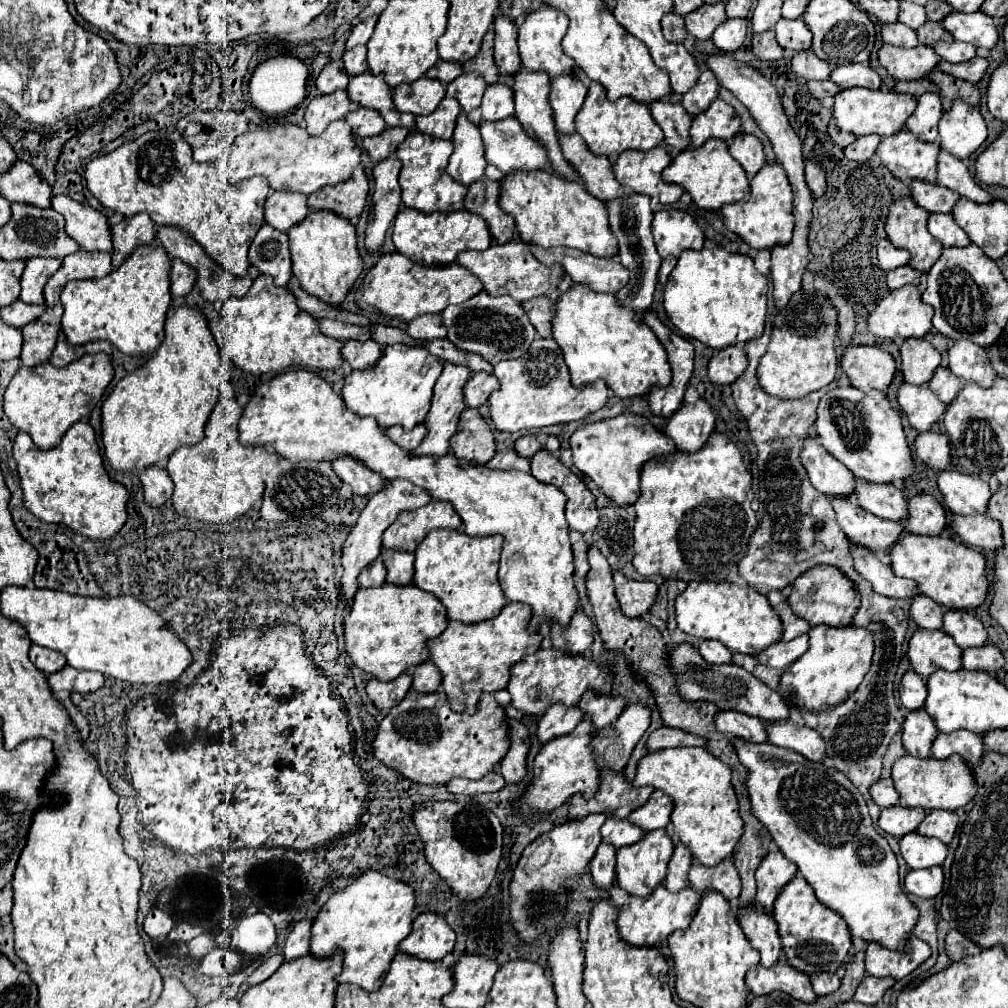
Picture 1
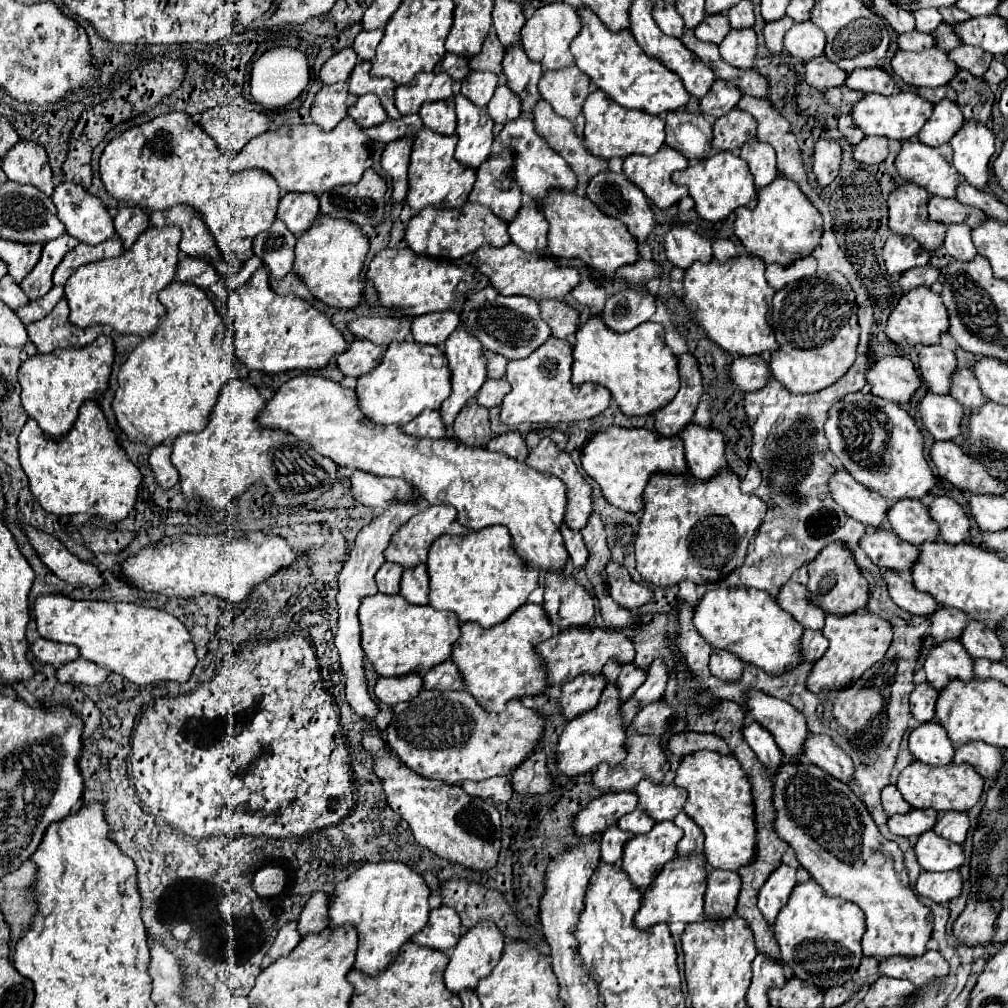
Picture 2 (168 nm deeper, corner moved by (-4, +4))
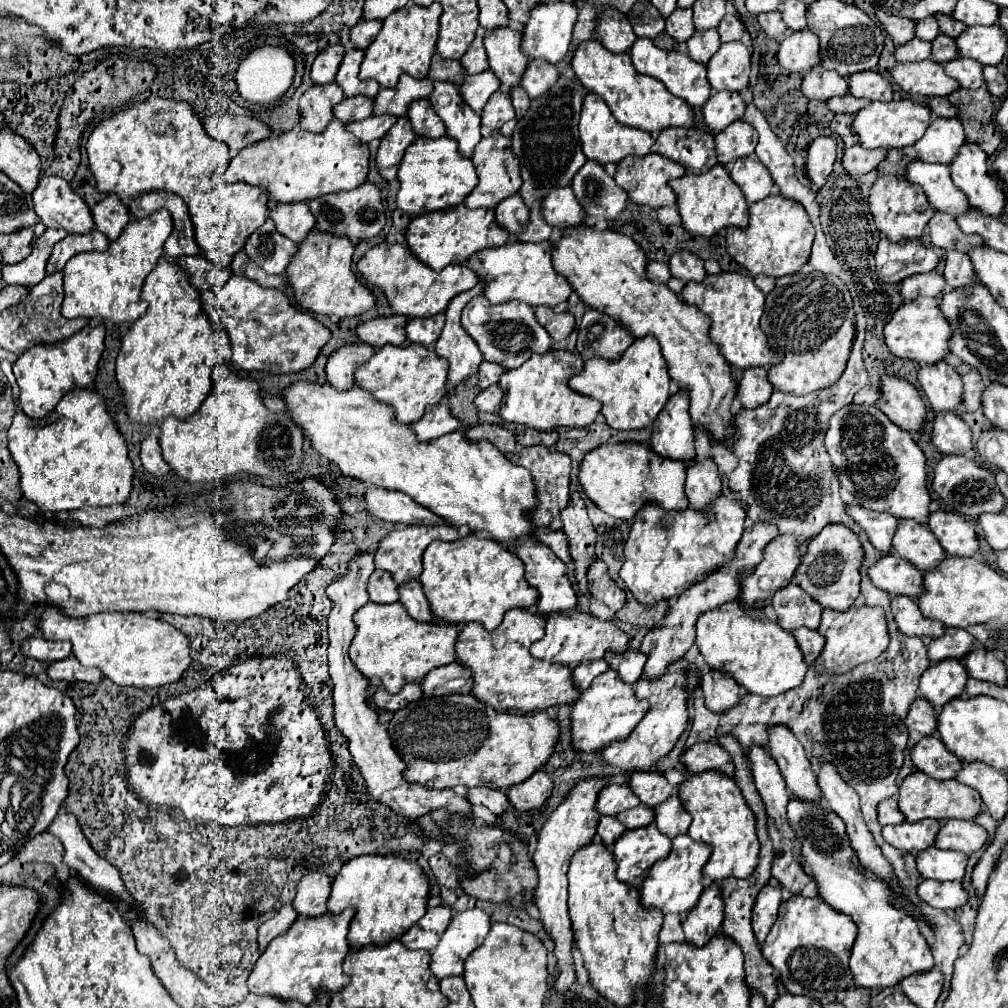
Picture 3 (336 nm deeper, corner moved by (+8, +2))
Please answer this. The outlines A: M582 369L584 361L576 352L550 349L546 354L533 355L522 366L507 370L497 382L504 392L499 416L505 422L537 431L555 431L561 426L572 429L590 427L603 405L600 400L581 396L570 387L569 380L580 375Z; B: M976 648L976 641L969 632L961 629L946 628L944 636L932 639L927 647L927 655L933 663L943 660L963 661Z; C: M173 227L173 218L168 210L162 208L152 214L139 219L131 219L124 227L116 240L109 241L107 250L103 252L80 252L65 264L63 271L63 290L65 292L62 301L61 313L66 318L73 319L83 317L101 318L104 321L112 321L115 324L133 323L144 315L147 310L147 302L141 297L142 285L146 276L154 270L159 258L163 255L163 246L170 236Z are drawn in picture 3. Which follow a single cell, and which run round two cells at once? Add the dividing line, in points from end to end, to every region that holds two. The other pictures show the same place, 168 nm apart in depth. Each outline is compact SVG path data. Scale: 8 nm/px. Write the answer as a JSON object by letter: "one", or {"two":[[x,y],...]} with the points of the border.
{"A":"one","B":"one","C":"one"}

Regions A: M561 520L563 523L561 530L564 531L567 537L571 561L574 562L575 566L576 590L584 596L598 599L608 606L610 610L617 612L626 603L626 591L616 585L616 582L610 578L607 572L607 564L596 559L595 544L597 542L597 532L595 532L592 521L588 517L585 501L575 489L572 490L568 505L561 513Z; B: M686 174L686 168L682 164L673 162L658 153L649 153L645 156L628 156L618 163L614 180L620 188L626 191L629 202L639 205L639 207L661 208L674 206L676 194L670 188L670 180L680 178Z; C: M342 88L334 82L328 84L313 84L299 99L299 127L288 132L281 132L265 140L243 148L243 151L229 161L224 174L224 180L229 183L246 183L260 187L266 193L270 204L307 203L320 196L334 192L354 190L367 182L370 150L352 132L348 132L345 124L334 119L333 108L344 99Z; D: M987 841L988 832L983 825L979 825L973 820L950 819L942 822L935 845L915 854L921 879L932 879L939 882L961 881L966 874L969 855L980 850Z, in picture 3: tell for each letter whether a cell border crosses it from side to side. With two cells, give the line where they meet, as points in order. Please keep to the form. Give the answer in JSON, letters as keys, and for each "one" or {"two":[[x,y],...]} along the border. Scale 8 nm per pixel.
{"A":{"two":[[595,559],[587,566],[585,573],[587,590],[591,596]]},"B":"one","C":{"two":[[333,118],[319,132],[308,132],[298,127]]},"D":{"two":[[934,845],[942,849],[964,851],[969,854]]}}

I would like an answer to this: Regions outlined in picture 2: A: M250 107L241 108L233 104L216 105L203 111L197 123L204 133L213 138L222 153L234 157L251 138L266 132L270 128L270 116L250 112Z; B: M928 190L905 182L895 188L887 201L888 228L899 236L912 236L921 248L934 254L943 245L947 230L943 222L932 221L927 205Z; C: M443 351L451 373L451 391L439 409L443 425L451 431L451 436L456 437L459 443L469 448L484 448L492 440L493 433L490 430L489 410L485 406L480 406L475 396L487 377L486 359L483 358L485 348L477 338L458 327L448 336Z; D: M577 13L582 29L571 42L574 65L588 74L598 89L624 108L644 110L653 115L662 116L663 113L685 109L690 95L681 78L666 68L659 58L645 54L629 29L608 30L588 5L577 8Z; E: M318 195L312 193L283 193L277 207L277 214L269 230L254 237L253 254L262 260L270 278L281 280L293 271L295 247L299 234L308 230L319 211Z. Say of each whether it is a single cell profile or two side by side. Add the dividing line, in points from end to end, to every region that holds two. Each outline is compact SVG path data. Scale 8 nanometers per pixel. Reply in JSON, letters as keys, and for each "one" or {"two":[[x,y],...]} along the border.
{"A":"one","B":"one","C":{"two":[[474,397],[457,413],[451,430]]},"D":"one","E":{"two":[[276,217],[287,227],[296,237]]}}

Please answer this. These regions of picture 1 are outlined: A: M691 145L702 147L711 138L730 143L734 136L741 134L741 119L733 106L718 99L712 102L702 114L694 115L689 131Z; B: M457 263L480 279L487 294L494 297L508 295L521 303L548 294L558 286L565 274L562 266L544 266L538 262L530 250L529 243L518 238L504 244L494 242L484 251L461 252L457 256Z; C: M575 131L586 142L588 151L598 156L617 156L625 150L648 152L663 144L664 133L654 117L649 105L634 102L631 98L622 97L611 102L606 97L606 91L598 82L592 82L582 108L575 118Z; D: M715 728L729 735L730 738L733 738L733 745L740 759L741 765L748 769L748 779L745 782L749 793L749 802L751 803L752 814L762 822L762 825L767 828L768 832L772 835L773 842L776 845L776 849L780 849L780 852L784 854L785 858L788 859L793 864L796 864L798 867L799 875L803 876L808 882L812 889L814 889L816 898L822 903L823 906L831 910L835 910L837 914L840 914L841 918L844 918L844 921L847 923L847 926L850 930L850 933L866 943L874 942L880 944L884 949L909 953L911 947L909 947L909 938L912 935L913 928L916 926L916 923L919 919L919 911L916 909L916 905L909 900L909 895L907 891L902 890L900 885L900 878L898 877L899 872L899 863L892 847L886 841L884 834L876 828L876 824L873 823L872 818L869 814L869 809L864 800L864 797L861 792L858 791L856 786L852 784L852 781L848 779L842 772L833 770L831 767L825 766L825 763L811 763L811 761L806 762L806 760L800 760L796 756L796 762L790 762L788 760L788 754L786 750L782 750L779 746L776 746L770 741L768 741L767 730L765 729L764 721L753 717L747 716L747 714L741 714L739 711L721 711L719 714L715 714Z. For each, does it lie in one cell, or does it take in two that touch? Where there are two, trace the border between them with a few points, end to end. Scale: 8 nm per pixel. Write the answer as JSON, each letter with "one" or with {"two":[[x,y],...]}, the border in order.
{"A":"one","B":"one","C":"one","D":{"two":[[733,739],[739,737],[753,743],[767,741]]}}

